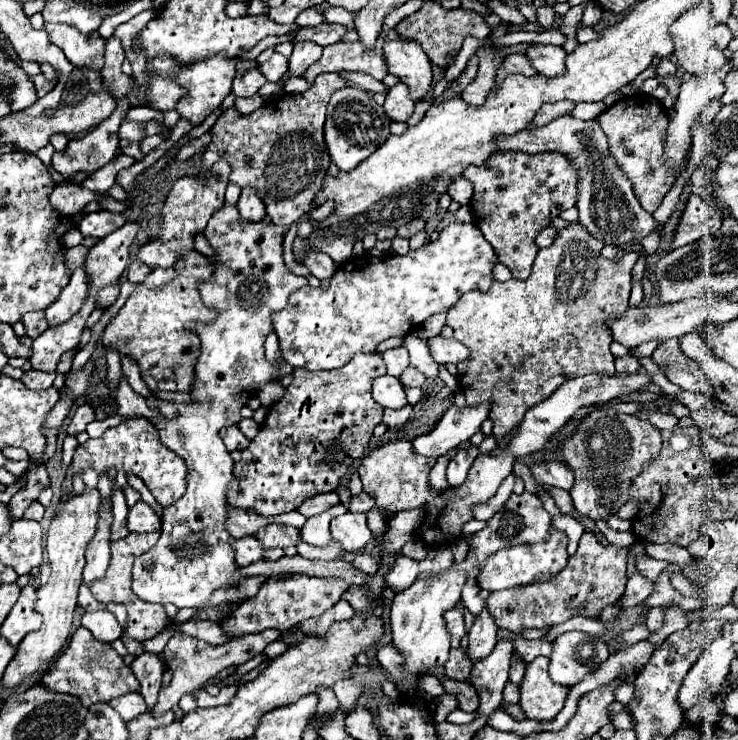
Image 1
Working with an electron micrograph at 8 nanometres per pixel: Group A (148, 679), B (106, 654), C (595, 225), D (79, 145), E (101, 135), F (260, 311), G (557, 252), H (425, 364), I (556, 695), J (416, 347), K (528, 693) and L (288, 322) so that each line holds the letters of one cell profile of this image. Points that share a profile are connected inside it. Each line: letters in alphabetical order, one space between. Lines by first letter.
A
B
C
D E
F
G
H J
I K
L

